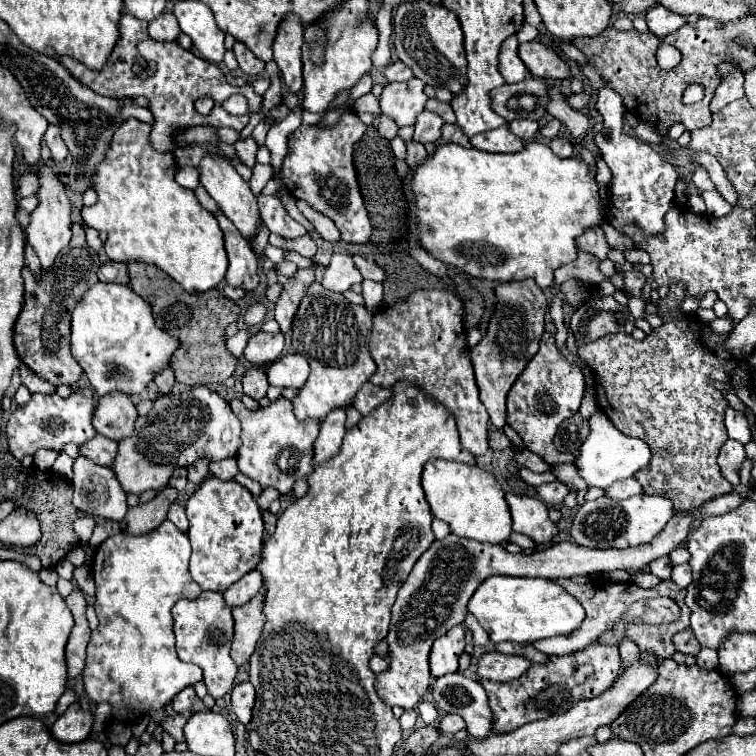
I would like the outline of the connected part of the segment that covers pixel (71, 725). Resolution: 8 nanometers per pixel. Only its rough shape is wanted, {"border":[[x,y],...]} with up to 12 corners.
{"border":[[73,703],[51,727],[57,741],[85,741],[93,713]]}

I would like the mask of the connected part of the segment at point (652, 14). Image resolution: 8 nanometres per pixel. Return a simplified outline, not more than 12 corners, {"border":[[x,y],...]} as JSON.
{"border":[[665,7],[645,13],[651,33],[665,39],[687,23]]}

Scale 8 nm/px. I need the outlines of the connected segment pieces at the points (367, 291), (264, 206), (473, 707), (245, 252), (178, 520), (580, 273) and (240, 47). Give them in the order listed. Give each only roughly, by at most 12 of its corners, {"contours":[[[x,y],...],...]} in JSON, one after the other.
{"contours":[[[363,281],[365,309],[375,313],[381,305],[383,285]],[[259,195],[261,219],[285,239],[307,235],[275,195]],[[461,673],[439,677],[439,711],[457,713],[467,731],[495,735],[485,689]],[[221,211],[213,215],[229,257],[225,281],[253,291],[259,285],[249,241]],[[173,503],[167,519],[187,533],[187,515],[181,503]],[[579,251],[575,261],[555,271],[557,285],[569,277],[593,285],[607,281],[599,259]],[[241,41],[233,51],[247,75],[259,75],[265,63],[259,61]]]}

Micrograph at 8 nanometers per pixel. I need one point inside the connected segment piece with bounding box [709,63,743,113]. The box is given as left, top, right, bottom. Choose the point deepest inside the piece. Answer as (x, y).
(731, 88)

